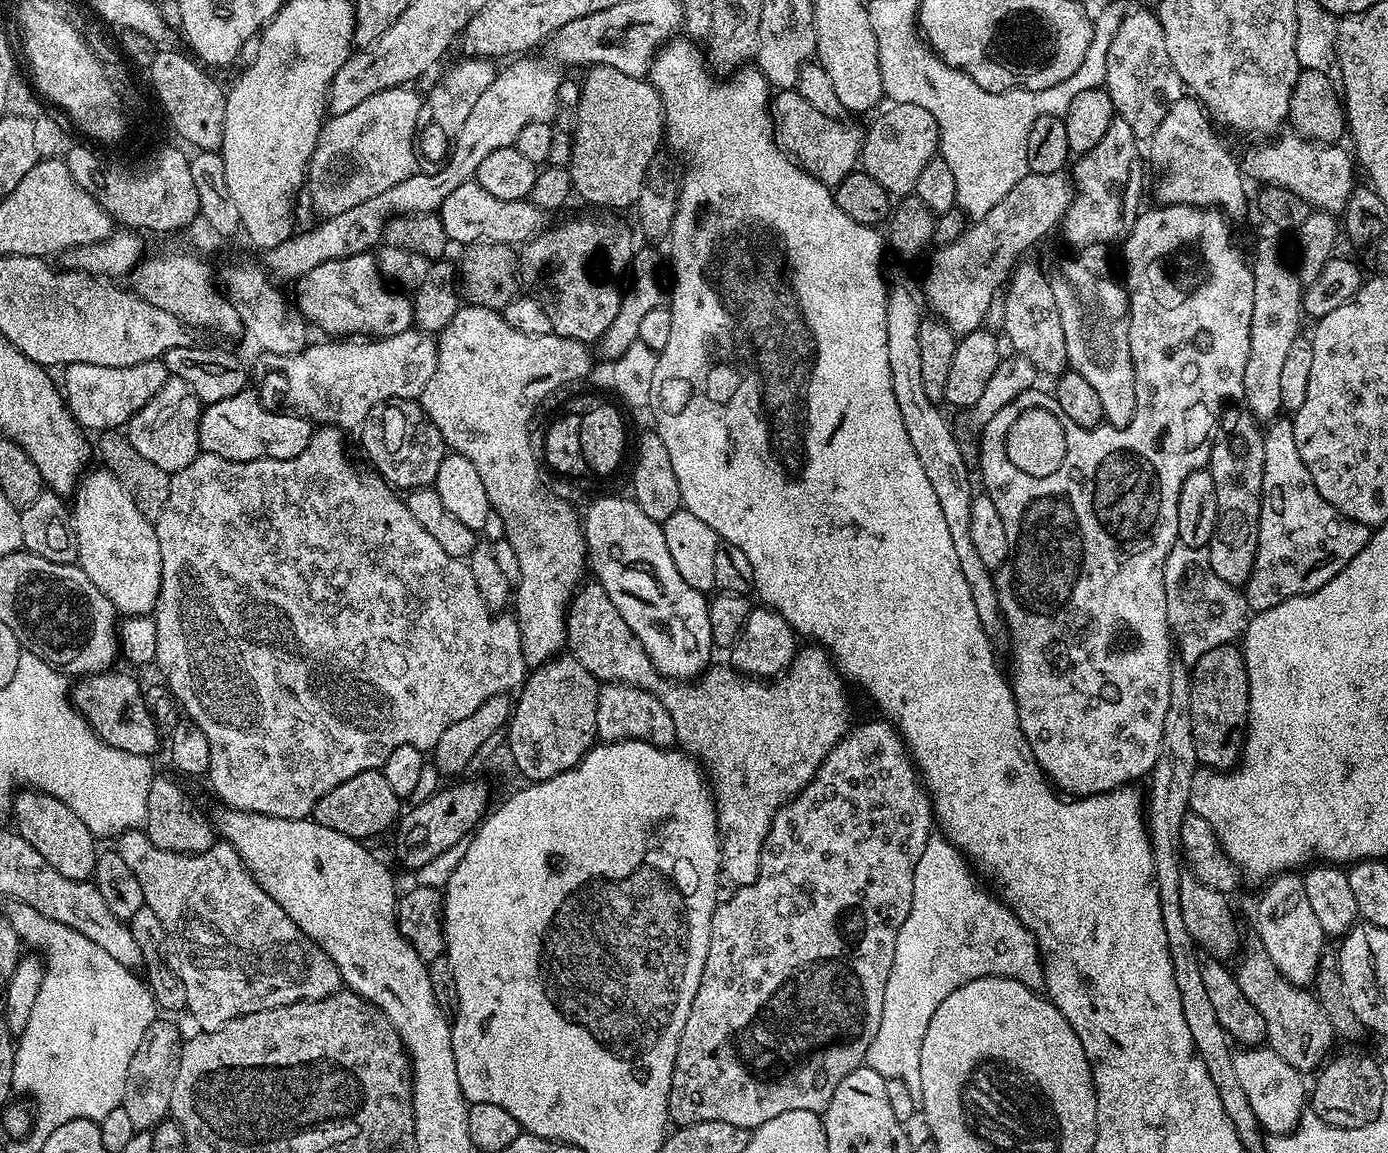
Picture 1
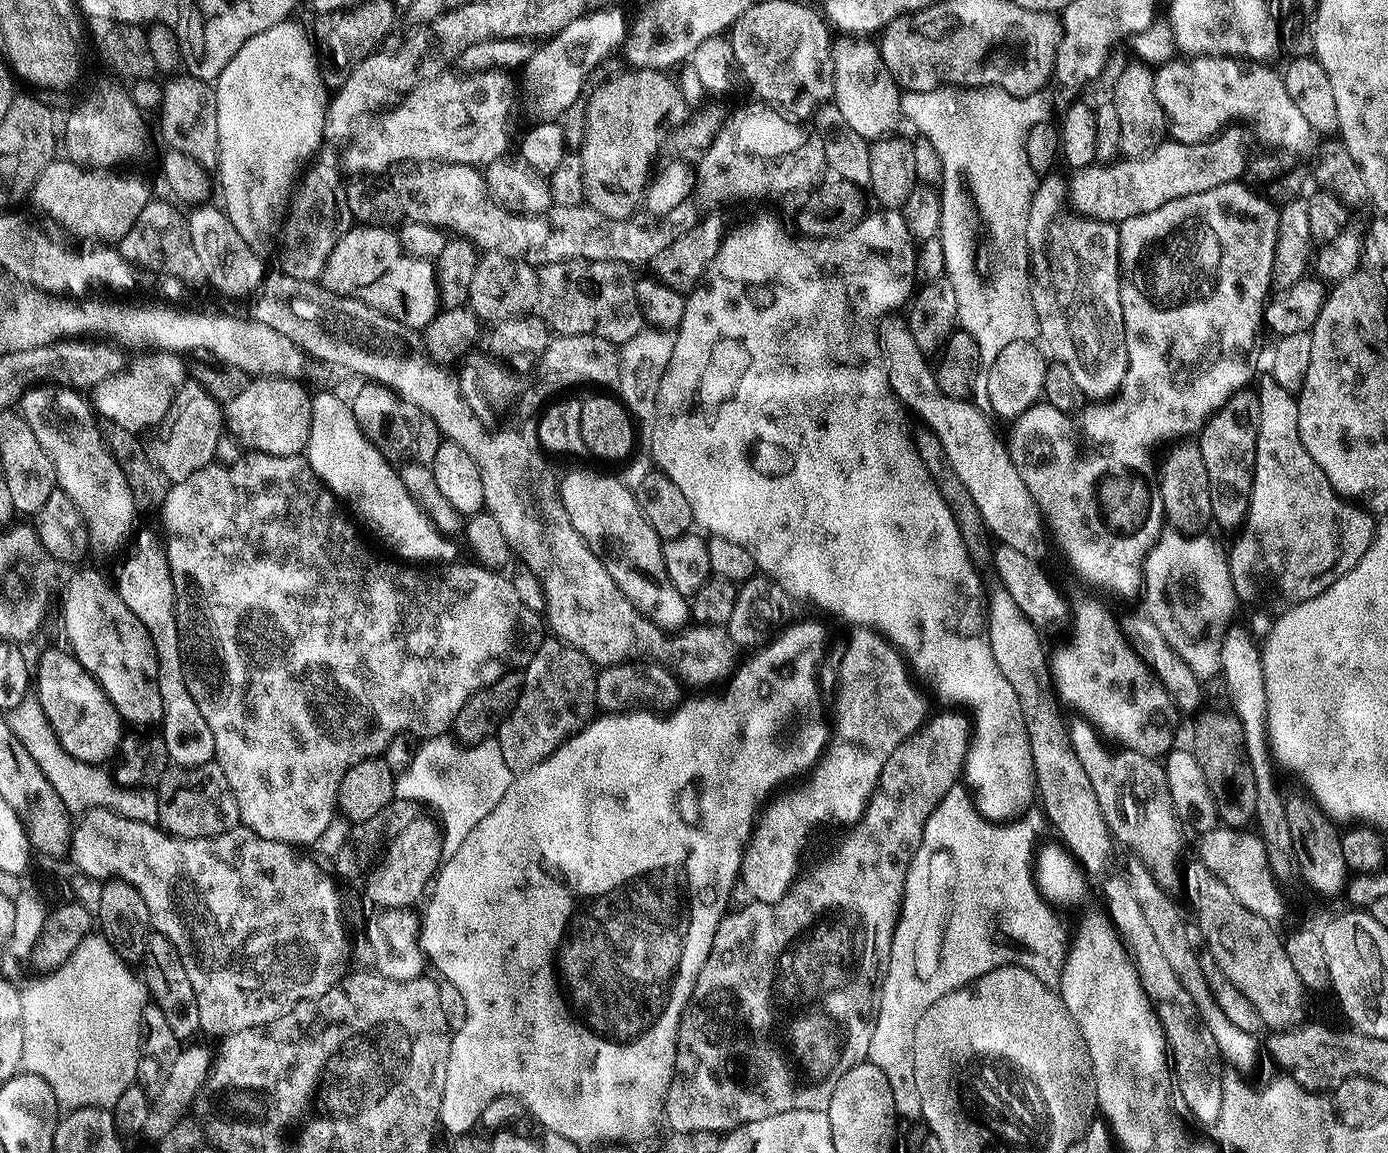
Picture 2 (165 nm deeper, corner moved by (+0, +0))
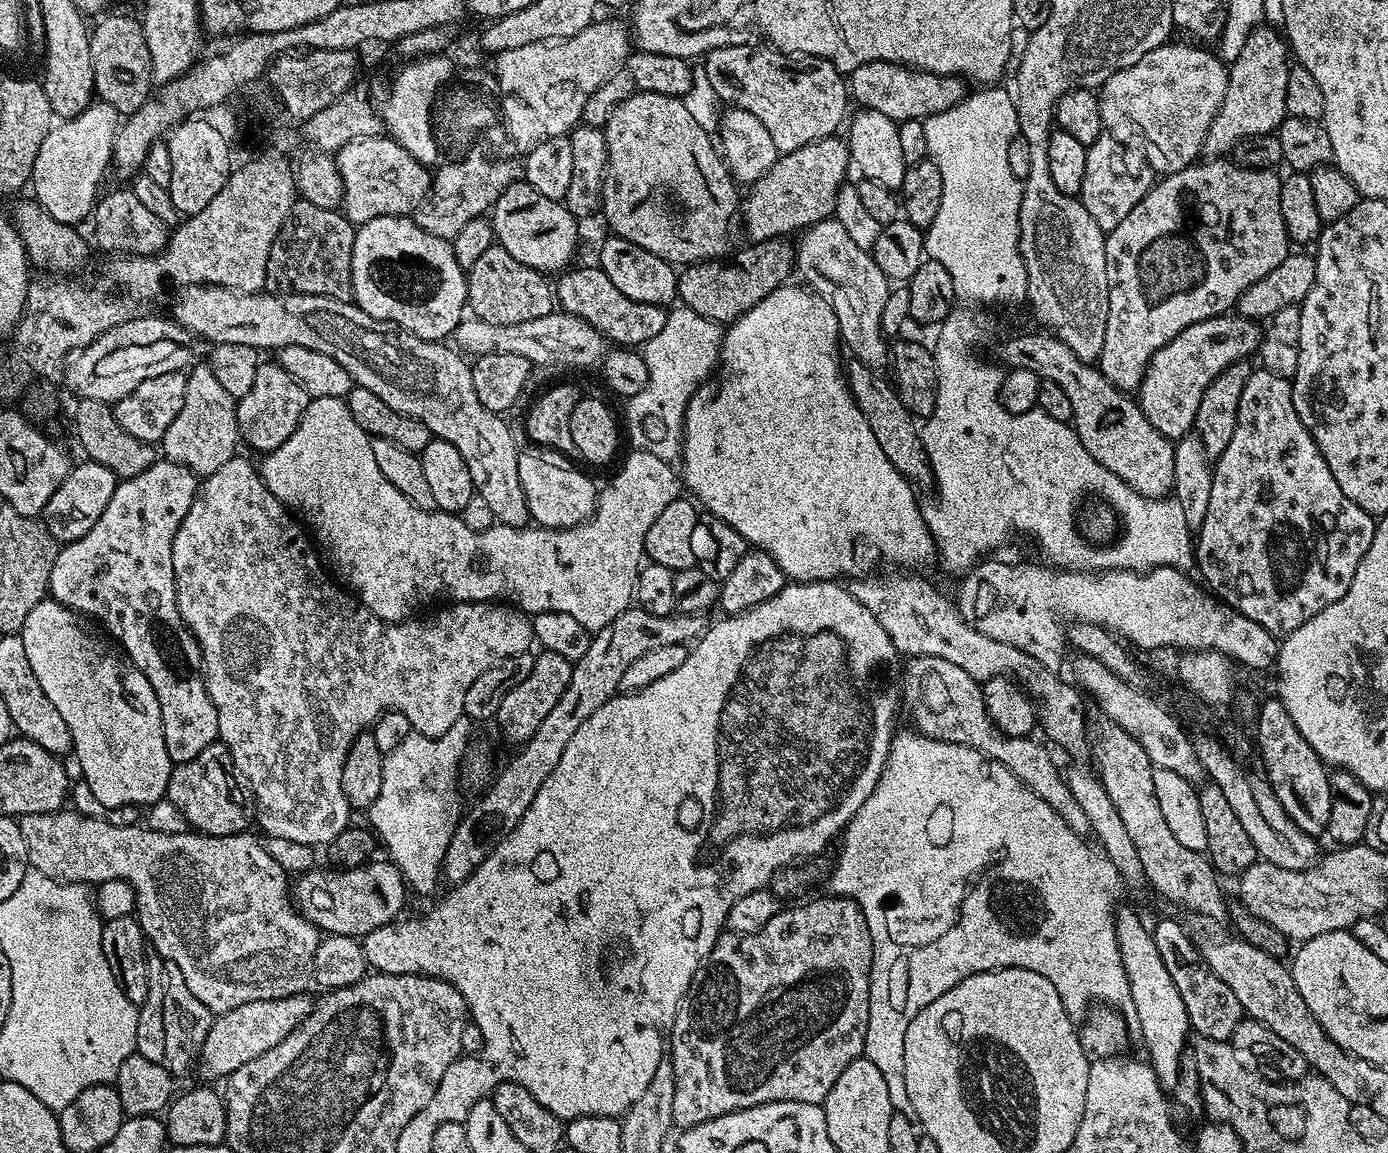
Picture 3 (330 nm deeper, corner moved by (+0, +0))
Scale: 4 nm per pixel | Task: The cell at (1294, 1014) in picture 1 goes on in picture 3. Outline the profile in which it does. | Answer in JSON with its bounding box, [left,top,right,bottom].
[1086,718,1226,921]

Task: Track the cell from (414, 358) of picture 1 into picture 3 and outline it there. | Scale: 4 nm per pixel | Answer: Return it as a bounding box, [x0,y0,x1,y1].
[454,310,606,370]

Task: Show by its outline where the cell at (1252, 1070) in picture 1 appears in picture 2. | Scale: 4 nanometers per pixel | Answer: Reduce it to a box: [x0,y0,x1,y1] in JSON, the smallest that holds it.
[1128,862,1262,1074]

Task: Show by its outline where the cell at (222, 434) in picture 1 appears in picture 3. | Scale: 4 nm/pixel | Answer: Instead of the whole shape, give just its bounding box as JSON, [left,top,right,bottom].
[236,362,309,454]

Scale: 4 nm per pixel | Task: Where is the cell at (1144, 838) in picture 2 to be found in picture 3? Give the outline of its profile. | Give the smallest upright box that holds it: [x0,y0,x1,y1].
[850,576,1089,752]

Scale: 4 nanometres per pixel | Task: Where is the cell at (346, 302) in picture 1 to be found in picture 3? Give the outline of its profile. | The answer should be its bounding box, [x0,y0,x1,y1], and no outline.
[352,216,468,342]

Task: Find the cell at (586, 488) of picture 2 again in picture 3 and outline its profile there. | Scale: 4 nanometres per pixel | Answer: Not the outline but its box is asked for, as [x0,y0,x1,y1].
[518,450,598,528]

